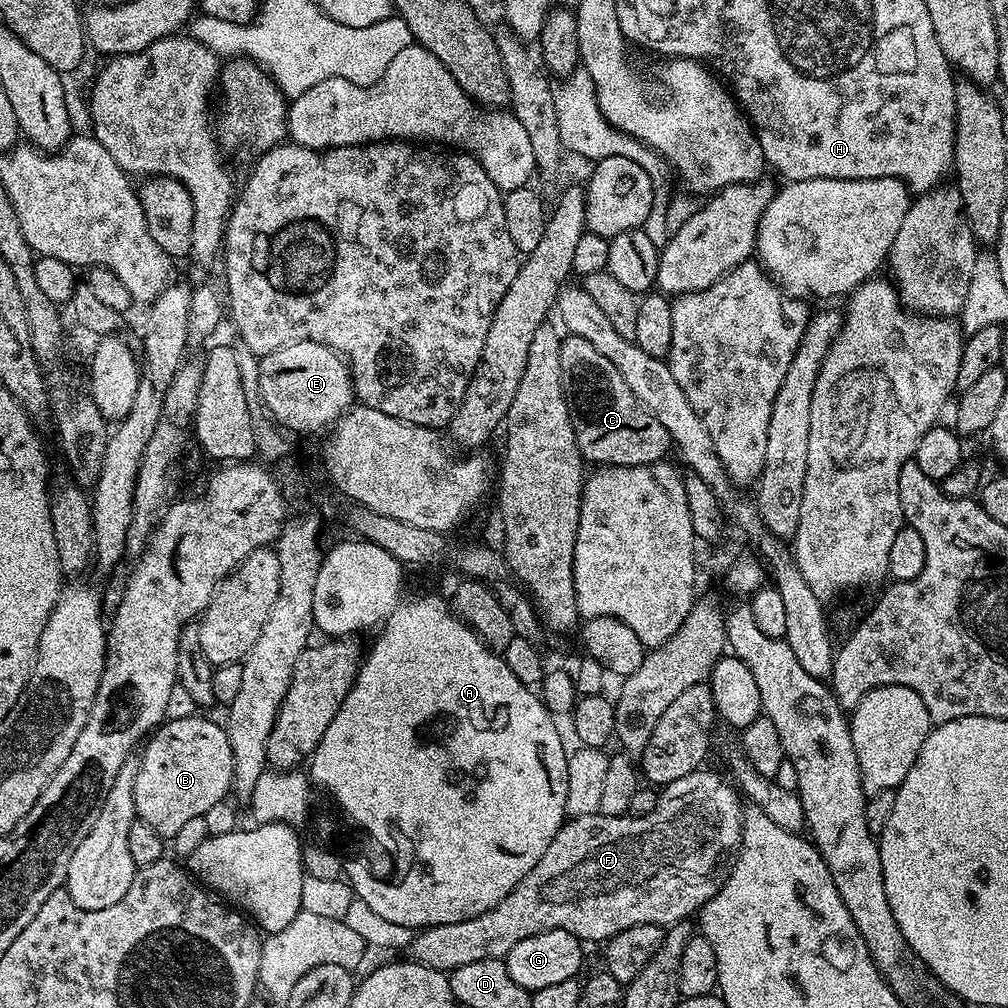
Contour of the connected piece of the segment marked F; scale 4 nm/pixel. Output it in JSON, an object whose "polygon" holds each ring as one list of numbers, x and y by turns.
{"polygon":[[697,770,659,789,658,806,645,816,625,814,604,816,598,810,565,819,554,834,554,842,546,846,546,854,538,858,538,866,490,910,466,922,439,924,417,931,406,949,407,955,422,966,451,974,458,966,483,960,504,960,518,942,546,930,566,930,581,942,607,942,614,934,630,930,630,926,679,924,688,915,699,913,718,887,716,867,723,852,731,853,739,845,742,804,736,801,733,785,712,772]]}

